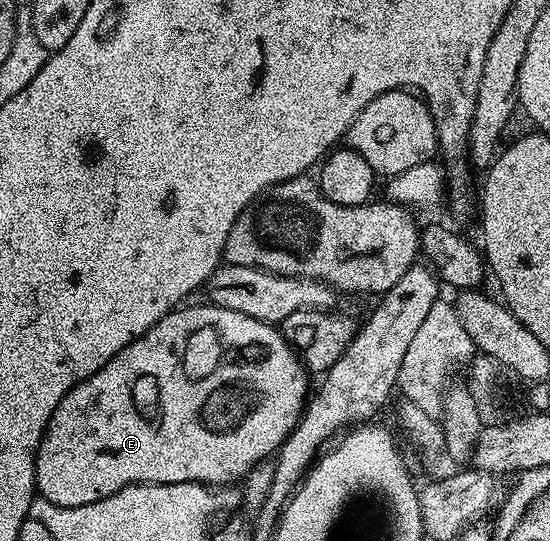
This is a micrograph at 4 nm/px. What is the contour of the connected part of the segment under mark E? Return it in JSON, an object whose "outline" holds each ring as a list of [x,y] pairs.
{"outline":[[[211,302],[203,303],[196,304],[193,308],[181,306],[175,312],[167,312],[153,328],[146,330],[146,334],[142,334],[137,340],[131,340],[121,352],[110,358],[110,362],[106,362],[106,366],[102,366],[102,370],[73,386],[66,398],[58,402],[36,455],[36,491],[39,499],[54,502],[54,506],[73,508],[98,502],[131,484],[177,484],[193,480],[199,484],[228,486],[224,484],[232,484],[235,480],[236,483],[243,481],[251,468],[265,463],[280,450],[280,445],[294,431],[304,413],[310,396],[309,369],[277,325],[220,308]]]}

